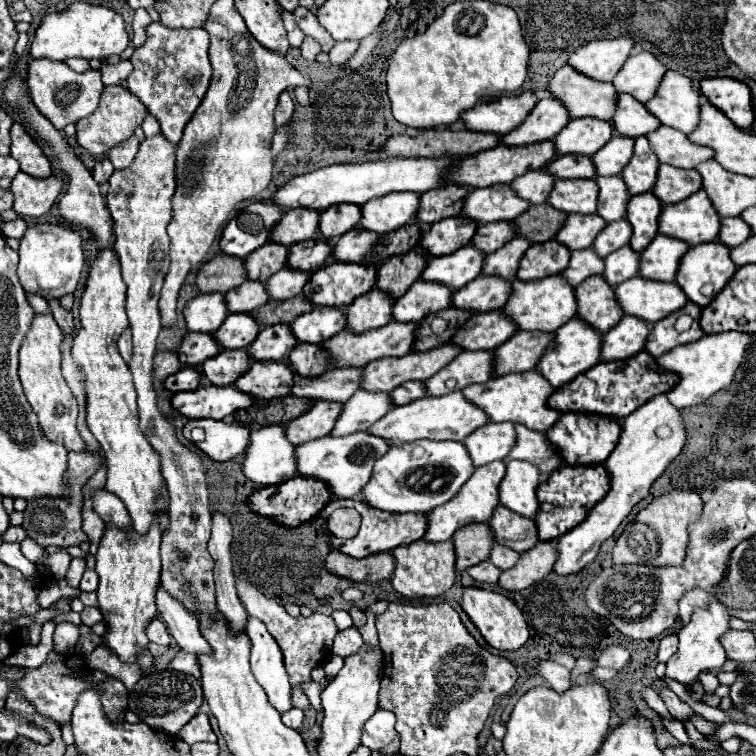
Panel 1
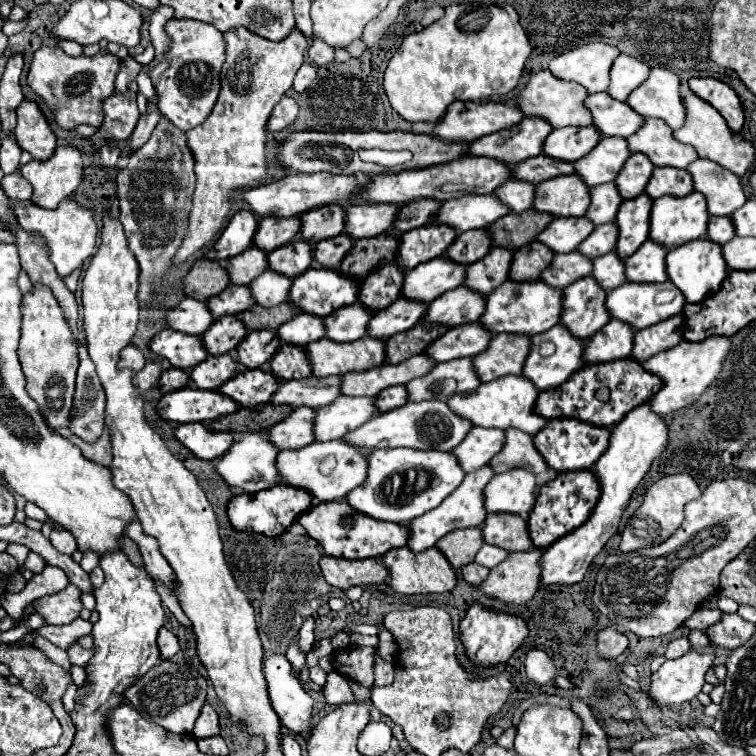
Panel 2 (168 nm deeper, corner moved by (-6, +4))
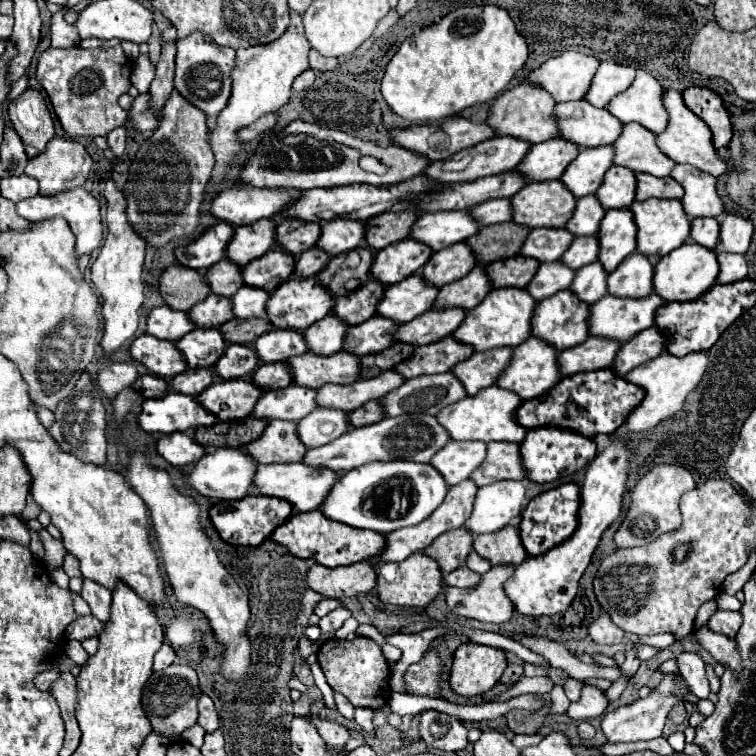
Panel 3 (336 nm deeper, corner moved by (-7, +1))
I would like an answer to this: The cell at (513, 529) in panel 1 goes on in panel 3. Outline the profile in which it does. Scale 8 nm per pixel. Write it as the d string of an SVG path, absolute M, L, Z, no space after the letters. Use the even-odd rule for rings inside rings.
M504 527L496 533L476 535L474 551L488 559L492 565L520 565L528 553L522 547L520 533L516 527Z

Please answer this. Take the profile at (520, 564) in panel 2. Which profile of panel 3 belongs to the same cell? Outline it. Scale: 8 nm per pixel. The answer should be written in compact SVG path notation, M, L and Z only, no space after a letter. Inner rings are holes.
M496 565L486 571L476 587L446 589L446 605L470 619L486 621L486 623L504 623L514 615L514 607L506 597L502 585L514 573L514 565Z

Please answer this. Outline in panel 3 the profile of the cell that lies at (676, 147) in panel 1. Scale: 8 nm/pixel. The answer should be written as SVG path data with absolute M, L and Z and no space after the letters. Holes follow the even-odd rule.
M626 123L614 147L614 165L628 167L634 173L668 177L676 165L656 147L656 135L638 123Z

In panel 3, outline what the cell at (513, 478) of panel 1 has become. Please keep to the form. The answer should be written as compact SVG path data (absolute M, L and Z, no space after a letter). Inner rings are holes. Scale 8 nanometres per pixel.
M496 481L480 487L474 501L474 511L464 523L472 535L494 533L506 525L518 525L526 487L520 481Z

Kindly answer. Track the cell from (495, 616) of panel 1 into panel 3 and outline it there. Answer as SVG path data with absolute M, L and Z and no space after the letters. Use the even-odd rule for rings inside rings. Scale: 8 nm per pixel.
M466 643L454 653L450 669L450 689L462 697L474 697L490 691L506 669L506 655L500 649Z

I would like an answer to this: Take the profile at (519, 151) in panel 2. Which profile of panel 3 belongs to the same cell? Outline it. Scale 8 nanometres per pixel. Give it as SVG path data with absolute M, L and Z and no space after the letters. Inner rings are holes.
M492 137L484 143L478 143L470 149L464 149L452 159L462 159L466 155L472 157L470 165L462 171L442 171L442 161L428 163L424 175L438 183L462 183L462 181L476 181L488 175L498 175L512 171L522 157L528 153L530 143L524 143L514 137Z

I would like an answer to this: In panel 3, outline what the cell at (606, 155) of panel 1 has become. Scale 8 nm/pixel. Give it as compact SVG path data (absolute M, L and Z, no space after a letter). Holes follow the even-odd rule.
M612 145L580 149L580 155L576 155L576 159L566 167L560 181L576 197L594 195L604 179L604 173L612 167L612 155Z

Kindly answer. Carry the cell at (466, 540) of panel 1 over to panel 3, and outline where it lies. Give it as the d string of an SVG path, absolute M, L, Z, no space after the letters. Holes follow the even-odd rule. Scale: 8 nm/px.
M454 529L440 537L436 537L428 547L426 555L432 557L442 575L462 567L466 563L466 555L472 551L472 535L466 529Z

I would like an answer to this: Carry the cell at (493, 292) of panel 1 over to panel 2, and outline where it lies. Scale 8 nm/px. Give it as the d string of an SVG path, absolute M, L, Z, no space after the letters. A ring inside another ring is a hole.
M459 286L435 298L429 304L423 320L439 322L445 326L459 326L467 322L477 322L479 316L483 316L483 308L485 308L485 296L481 296L471 288L467 290L465 286Z

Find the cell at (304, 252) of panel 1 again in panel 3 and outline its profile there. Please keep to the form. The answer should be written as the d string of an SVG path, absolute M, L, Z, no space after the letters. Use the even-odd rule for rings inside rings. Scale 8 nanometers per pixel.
M272 249L260 259L254 259L252 263L242 267L242 279L248 287L258 287L268 293L272 293L280 283L288 281L294 271L294 257Z

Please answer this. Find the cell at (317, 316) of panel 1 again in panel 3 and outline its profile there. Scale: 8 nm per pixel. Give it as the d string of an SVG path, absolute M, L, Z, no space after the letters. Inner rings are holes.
M272 329L252 343L260 363L280 363L294 355L306 353L306 343L300 331L292 329Z

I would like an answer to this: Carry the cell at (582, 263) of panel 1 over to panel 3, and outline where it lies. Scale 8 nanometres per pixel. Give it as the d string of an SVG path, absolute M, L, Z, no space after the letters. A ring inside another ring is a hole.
M560 261L544 263L538 267L538 273L532 277L526 291L536 301L542 301L562 289L568 289L572 279L574 279L574 271L570 267L566 267L564 263L560 263Z

